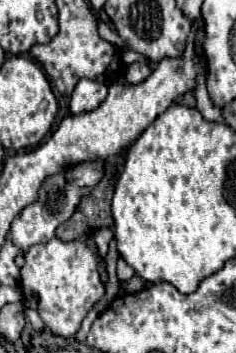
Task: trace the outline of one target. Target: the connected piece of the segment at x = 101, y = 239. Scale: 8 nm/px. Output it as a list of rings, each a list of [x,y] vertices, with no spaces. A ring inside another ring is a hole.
[[[99,228],[95,232],[95,244],[97,244],[97,250],[101,254],[101,258],[107,256],[107,246],[109,246],[109,240],[113,238],[113,232],[109,228]]]

